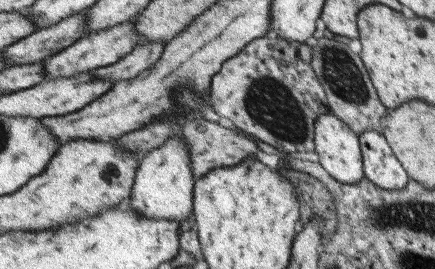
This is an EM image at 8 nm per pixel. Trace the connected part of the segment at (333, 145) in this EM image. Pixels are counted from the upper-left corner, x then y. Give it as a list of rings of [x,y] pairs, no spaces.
[[[328,114],[321,115],[316,119],[313,123],[313,146],[319,157],[318,163],[321,163],[325,171],[334,179],[338,179],[340,183],[352,185],[365,177],[357,133],[342,123],[342,120],[338,119],[337,116]]]

